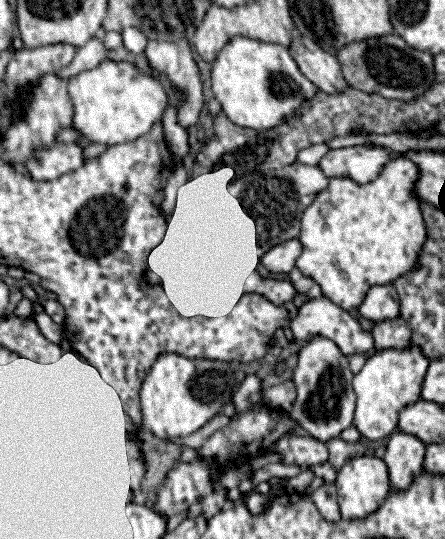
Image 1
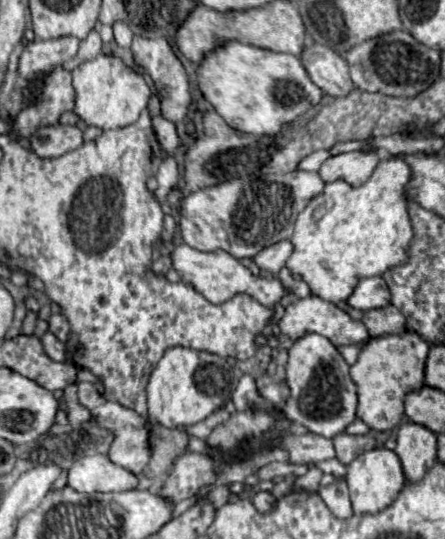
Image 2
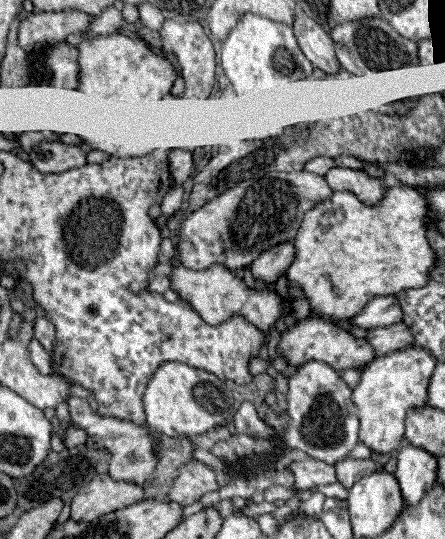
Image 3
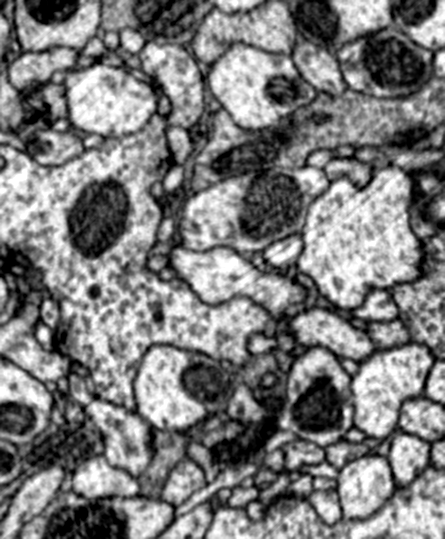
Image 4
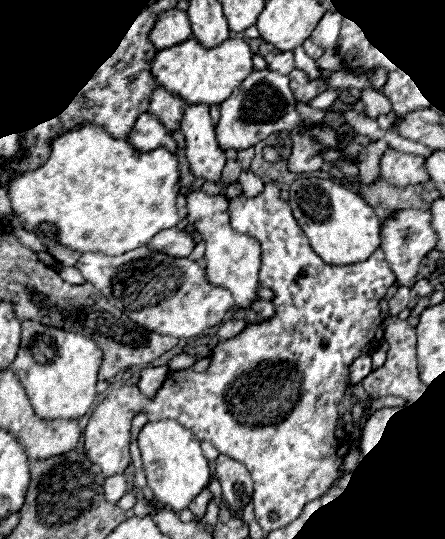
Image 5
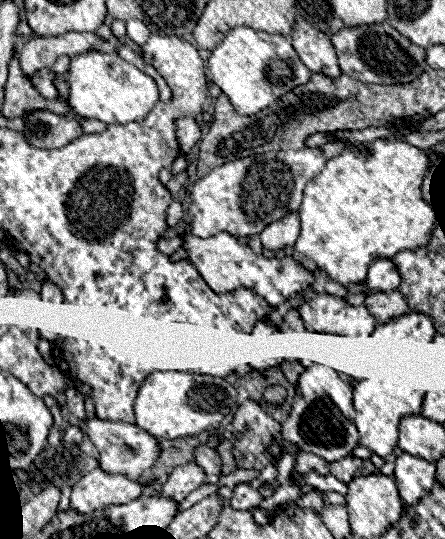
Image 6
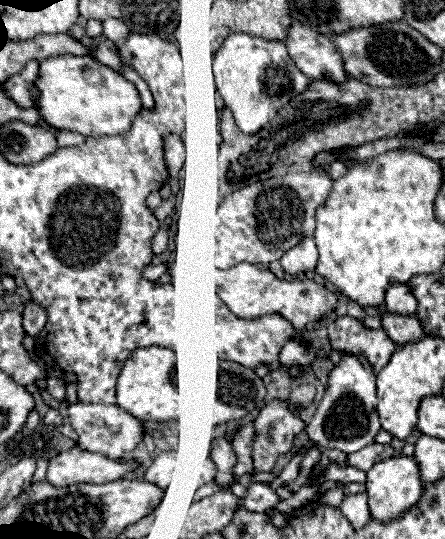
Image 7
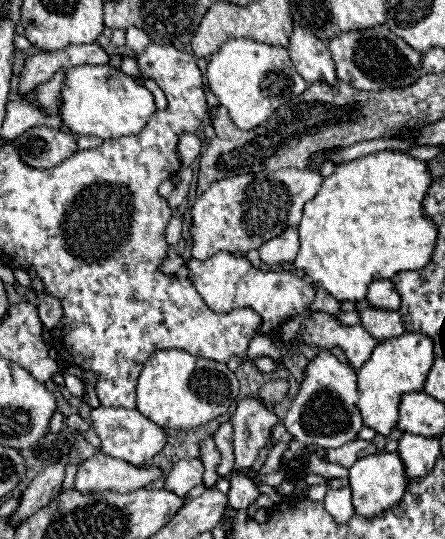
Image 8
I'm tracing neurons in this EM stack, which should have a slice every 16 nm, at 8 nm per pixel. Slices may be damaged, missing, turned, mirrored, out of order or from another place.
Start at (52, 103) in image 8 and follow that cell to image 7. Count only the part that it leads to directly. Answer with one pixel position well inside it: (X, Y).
(18, 88)

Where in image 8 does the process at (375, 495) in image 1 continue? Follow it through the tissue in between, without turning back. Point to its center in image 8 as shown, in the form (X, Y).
(377, 482)

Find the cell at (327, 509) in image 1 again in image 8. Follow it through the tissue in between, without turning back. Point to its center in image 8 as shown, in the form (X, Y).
(338, 503)

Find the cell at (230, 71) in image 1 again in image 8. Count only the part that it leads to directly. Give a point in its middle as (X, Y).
(252, 80)

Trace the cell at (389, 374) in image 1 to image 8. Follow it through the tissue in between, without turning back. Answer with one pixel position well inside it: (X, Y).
(399, 366)

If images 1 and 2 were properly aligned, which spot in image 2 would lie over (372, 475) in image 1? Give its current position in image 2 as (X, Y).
(384, 468)

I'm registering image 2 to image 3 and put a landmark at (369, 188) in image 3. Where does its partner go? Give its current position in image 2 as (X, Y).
(360, 167)

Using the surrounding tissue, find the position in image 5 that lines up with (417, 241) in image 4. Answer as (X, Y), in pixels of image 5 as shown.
(55, 147)

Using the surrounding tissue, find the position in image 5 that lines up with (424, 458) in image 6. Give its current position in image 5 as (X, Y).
(221, 8)

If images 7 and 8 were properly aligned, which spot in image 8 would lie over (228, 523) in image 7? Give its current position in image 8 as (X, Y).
(216, 521)

